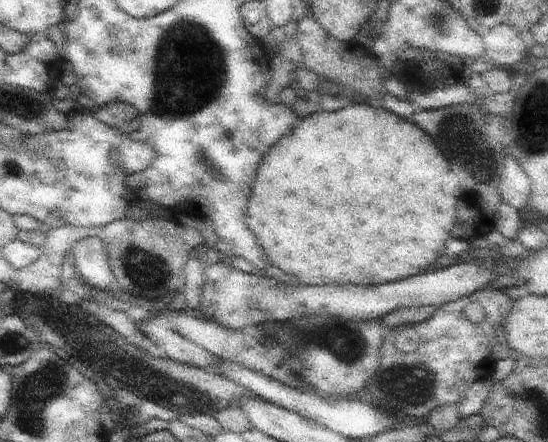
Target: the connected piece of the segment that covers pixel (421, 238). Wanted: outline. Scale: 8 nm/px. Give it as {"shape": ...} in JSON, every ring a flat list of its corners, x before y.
{"shape":[[354,103,336,111,318,110,296,123,290,134,279,139,267,151,266,157,257,171,257,178,251,189,249,206,246,208,245,222,258,238,272,264,297,281,308,285,336,283,336,285,379,286,397,282,413,275,426,272,438,257,444,254,447,241,456,223,456,201,461,181,450,169,450,163,434,141,409,118,400,117,388,111,381,104]]}

